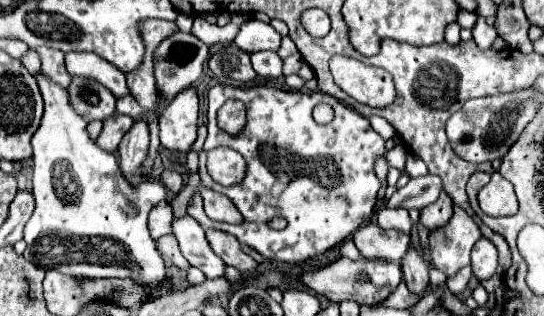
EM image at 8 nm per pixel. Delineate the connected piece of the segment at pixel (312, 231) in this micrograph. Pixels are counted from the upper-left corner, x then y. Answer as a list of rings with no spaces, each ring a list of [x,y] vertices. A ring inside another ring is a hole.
[[[216,85],[208,91],[208,137],[204,149],[198,153],[198,175],[204,187],[234,201],[244,215],[244,223],[230,225],[212,221],[202,207],[200,193],[190,199],[192,207],[188,203],[188,215],[192,215],[204,229],[212,227],[232,233],[242,245],[250,245],[270,261],[304,263],[304,259],[326,253],[342,243],[370,219],[380,189],[374,165],[384,155],[384,139],[370,127],[368,119],[322,91],[286,91],[266,85],[248,89]],[[226,99],[240,99],[246,105],[248,123],[238,137],[230,137],[216,125],[216,111]],[[318,103],[332,105],[334,121],[330,121],[330,125],[318,125],[312,119],[312,109]],[[216,147],[230,147],[246,159],[246,175],[242,183],[224,187],[210,177],[206,171],[206,153]],[[286,187],[292,187],[292,193],[288,193]],[[272,217],[284,217],[288,221],[286,229],[270,229],[266,221]]]

